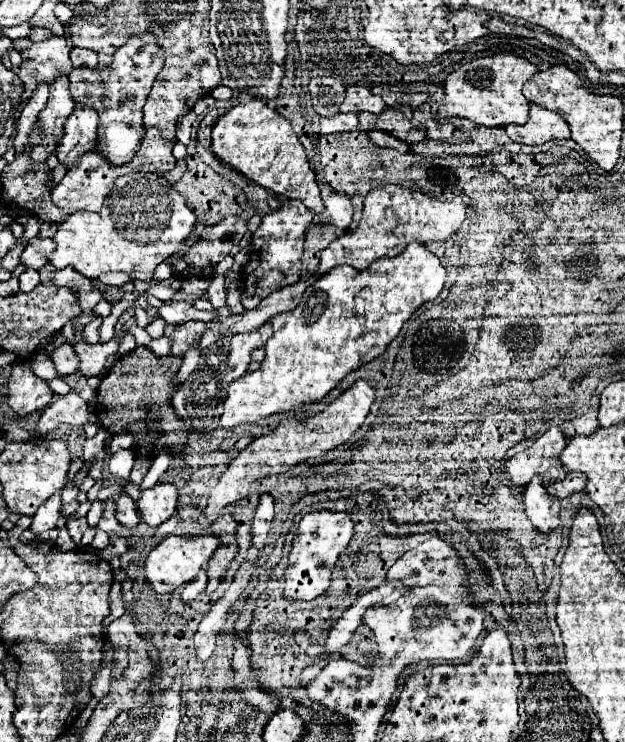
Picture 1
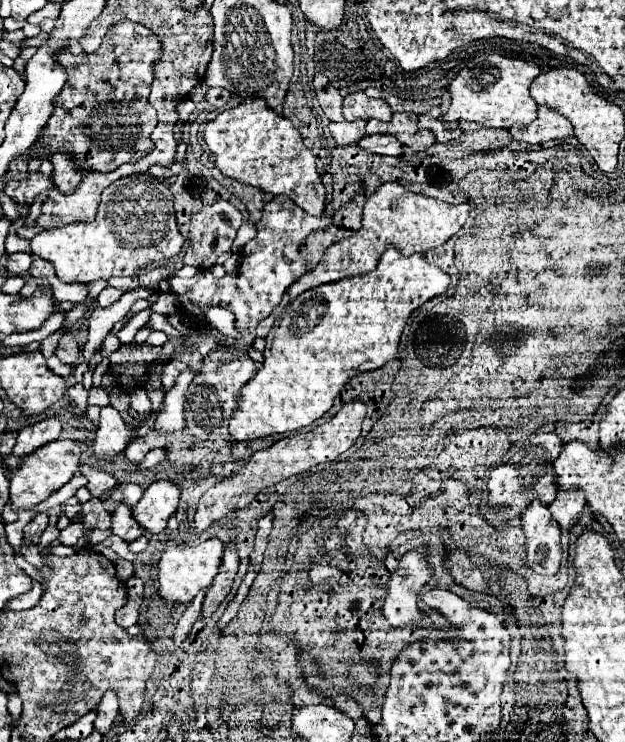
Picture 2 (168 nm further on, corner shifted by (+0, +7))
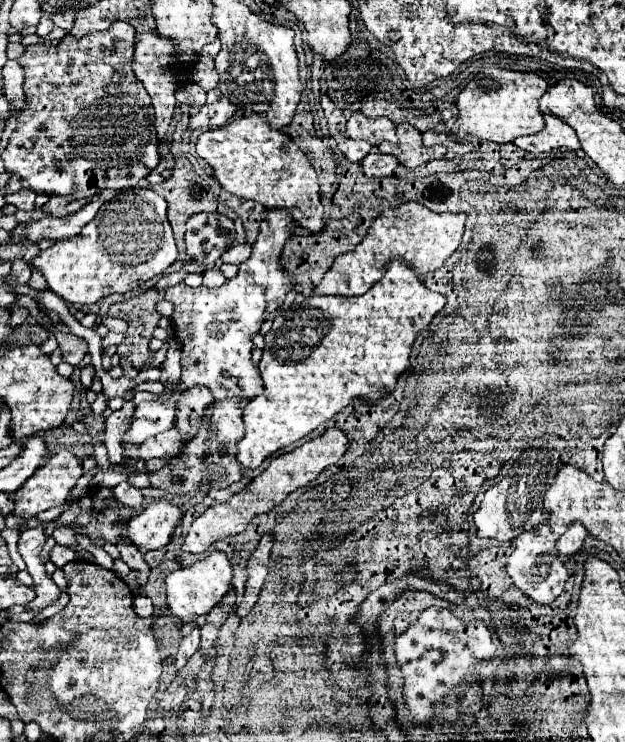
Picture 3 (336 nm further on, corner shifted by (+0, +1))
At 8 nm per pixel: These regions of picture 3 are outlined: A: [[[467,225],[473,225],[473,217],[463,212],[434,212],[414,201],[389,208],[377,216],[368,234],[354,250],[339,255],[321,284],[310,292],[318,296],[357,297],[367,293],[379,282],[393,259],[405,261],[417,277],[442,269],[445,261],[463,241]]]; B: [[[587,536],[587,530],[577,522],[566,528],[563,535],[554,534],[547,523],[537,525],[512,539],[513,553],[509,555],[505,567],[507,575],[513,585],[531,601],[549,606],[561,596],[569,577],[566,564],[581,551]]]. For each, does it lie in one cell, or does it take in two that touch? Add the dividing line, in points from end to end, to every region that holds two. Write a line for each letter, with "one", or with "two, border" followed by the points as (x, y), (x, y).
A: one
B: two, border (560, 535), (555, 543), (555, 548), (559, 559), (565, 564)

